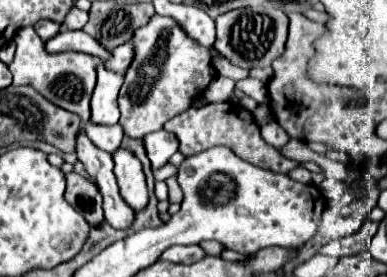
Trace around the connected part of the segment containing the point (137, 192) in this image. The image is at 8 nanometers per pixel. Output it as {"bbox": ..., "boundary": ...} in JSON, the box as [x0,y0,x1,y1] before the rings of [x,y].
{"bbox":[113,148,147,210],"boundary":[[[117,148],[113,152],[113,162],[114,174],[117,184],[119,184],[121,198],[133,210],[145,208],[147,184],[145,184],[145,174],[141,170],[139,158],[131,150],[127,150],[127,148]]]}

